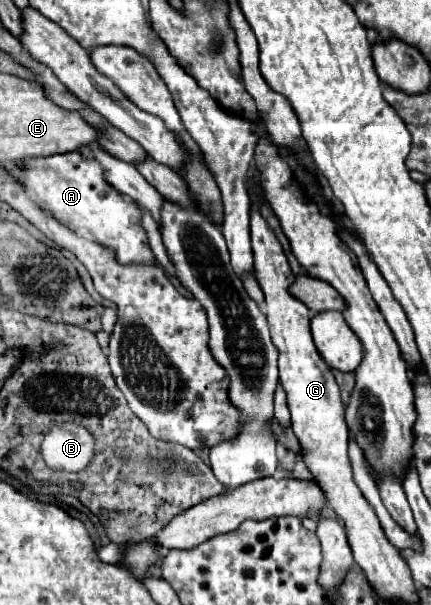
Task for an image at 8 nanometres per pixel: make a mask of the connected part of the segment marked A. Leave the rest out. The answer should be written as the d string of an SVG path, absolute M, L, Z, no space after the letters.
M76 151L36 157L22 169L20 183L72 231L90 233L98 243L116 249L116 259L120 259L122 265L156 265L144 229L132 223L132 217L140 217L140 205L136 201L124 201L120 193L108 189L108 185L104 185L104 173L100 173L100 165L96 165L96 161L82 161Z

